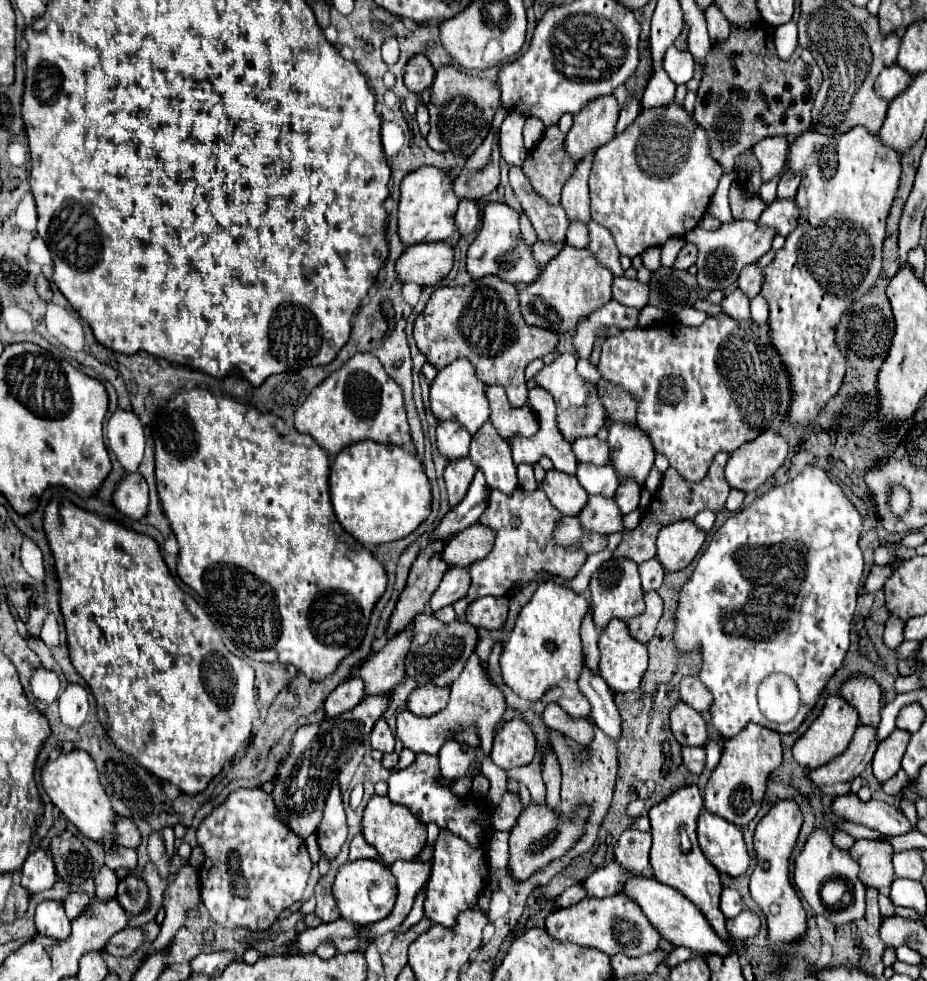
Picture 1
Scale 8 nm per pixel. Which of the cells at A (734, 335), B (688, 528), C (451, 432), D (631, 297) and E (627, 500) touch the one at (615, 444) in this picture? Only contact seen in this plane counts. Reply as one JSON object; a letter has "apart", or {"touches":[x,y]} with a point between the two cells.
{"A":{"touches":[647,438]},"B":"apart","C":"apart","D":"apart","E":{"touches":[632,482]}}

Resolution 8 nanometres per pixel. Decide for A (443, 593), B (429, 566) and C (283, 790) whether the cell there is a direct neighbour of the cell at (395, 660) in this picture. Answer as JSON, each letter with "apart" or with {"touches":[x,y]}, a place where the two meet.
{"A":"apart","B":{"touches":[398,632]},"C":{"touches":[376,695]}}

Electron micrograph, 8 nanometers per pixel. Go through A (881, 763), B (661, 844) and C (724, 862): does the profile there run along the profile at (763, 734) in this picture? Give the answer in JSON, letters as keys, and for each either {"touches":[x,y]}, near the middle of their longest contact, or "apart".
{"A":"apart","B":{"touches":[702,799]},"C":{"touches":[722,817]}}

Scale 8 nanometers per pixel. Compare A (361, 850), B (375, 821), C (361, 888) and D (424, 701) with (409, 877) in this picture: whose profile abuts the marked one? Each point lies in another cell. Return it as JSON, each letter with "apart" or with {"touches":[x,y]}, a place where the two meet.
{"A":"apart","B":{"touches":[401,860]},"C":{"touches":[394,901]},"D":"apart"}

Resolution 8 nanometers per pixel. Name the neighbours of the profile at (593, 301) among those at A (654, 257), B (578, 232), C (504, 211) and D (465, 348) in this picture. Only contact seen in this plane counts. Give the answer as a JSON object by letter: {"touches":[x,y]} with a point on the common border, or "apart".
{"A":"apart","B":{"touches":[574,246]},"C":{"touches":[533,280]},"D":{"touches":[524,319]}}

